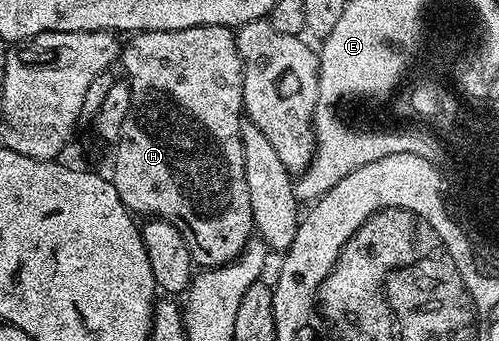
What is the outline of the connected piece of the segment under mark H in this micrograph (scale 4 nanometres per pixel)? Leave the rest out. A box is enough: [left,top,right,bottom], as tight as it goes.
[110,25,255,269]

